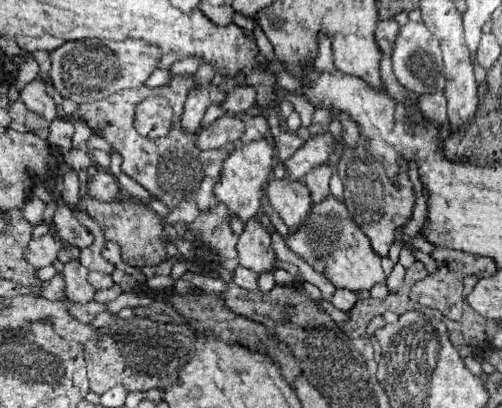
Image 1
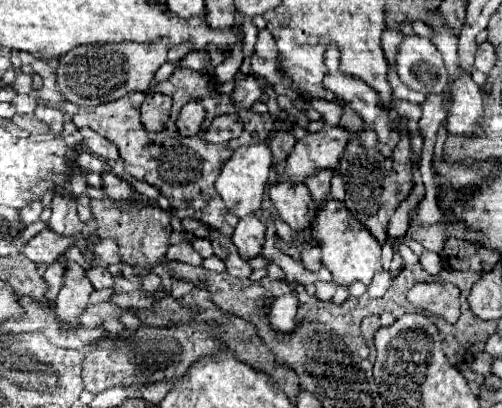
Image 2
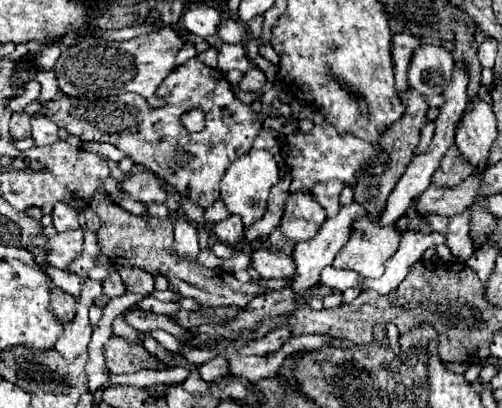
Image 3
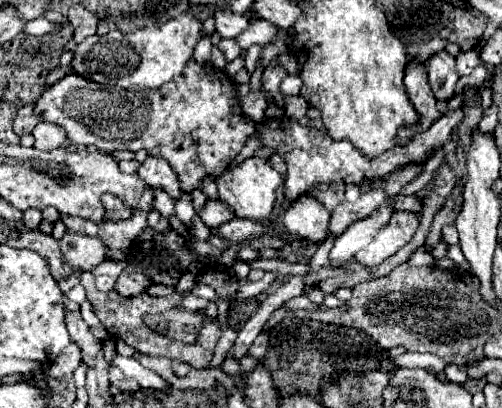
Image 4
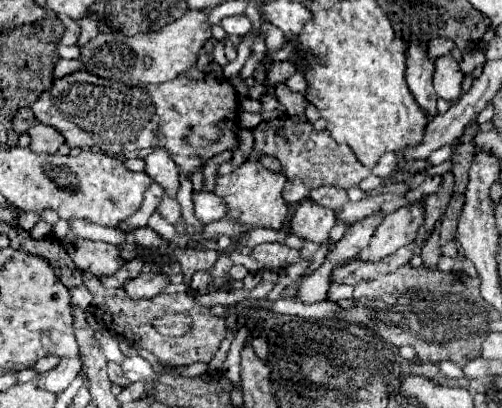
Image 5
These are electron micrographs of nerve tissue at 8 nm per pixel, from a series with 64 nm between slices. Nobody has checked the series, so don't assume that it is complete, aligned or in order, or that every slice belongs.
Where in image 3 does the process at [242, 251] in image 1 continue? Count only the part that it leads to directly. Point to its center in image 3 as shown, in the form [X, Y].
[231, 232]

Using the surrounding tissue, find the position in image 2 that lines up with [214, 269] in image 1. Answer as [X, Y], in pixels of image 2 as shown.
[212, 264]

